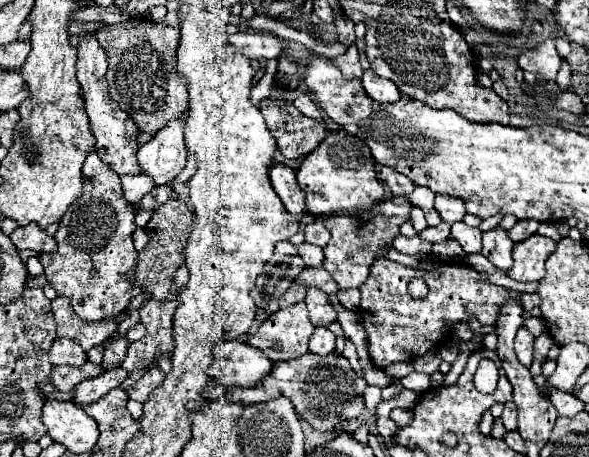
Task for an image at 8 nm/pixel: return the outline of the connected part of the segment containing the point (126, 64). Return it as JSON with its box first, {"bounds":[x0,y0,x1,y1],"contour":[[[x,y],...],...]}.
{"bounds":[96,16,188,134],"contour":[[[142,16],[132,26],[106,26],[96,38],[108,56],[110,96],[142,132],[158,134],[170,120],[188,110],[188,84],[176,72],[178,28],[154,24]]]}

